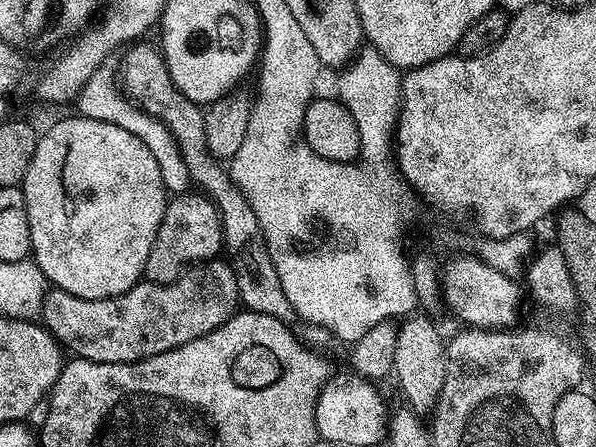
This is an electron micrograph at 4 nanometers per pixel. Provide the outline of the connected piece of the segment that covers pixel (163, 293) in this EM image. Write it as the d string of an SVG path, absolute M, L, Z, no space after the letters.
M146 281L108 299L82 299L68 291L48 290L41 323L72 356L98 363L135 363L177 349L213 330L211 323L175 323L175 286Z

